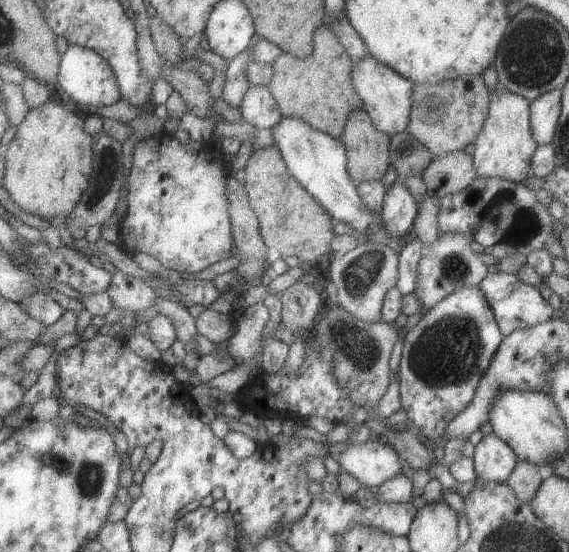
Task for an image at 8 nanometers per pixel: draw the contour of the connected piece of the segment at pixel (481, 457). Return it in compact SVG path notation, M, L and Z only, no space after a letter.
M491 433L475 445L472 463L476 476L481 480L503 482L510 476L517 460L514 451Z

